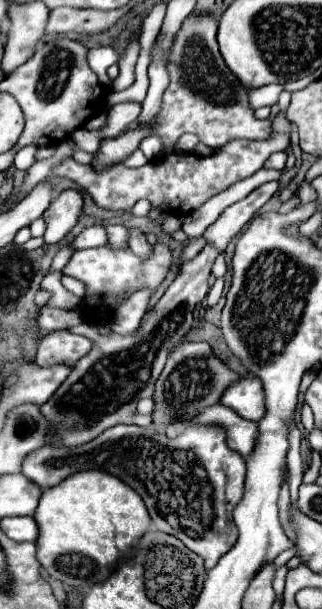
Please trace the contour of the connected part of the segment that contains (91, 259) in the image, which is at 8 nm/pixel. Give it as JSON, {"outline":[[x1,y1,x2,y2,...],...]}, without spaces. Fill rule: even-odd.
{"outline":[[157,242,153,244,153,256,149,260,141,260,137,258,129,248,127,250,113,250,109,244,101,246,101,248,89,248,89,250,75,250,75,254,71,256,69,264,63,268,63,274,73,276,81,282,87,284,87,296,85,296,85,318,93,320,93,322,105,322,107,320,107,306,113,300,113,296,121,294,121,292,137,292,145,286,149,286,151,290,157,290,157,286,163,282,167,270,171,266,171,250]]}

